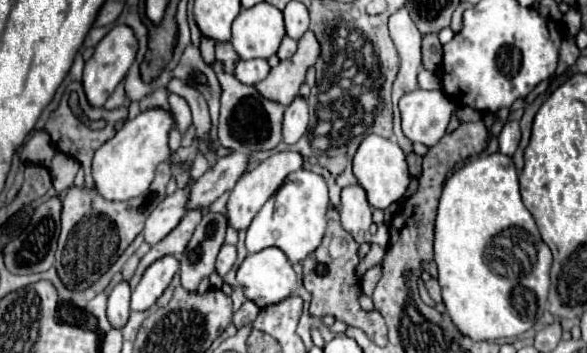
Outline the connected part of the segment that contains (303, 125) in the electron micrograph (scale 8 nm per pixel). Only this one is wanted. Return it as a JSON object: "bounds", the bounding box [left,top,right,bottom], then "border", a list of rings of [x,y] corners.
{"bounds":[283,96,309,144],"border":[[[297,96],[285,110],[285,120],[283,120],[283,142],[285,144],[295,144],[299,138],[307,132],[307,122],[309,122],[309,110],[307,102]]]}

